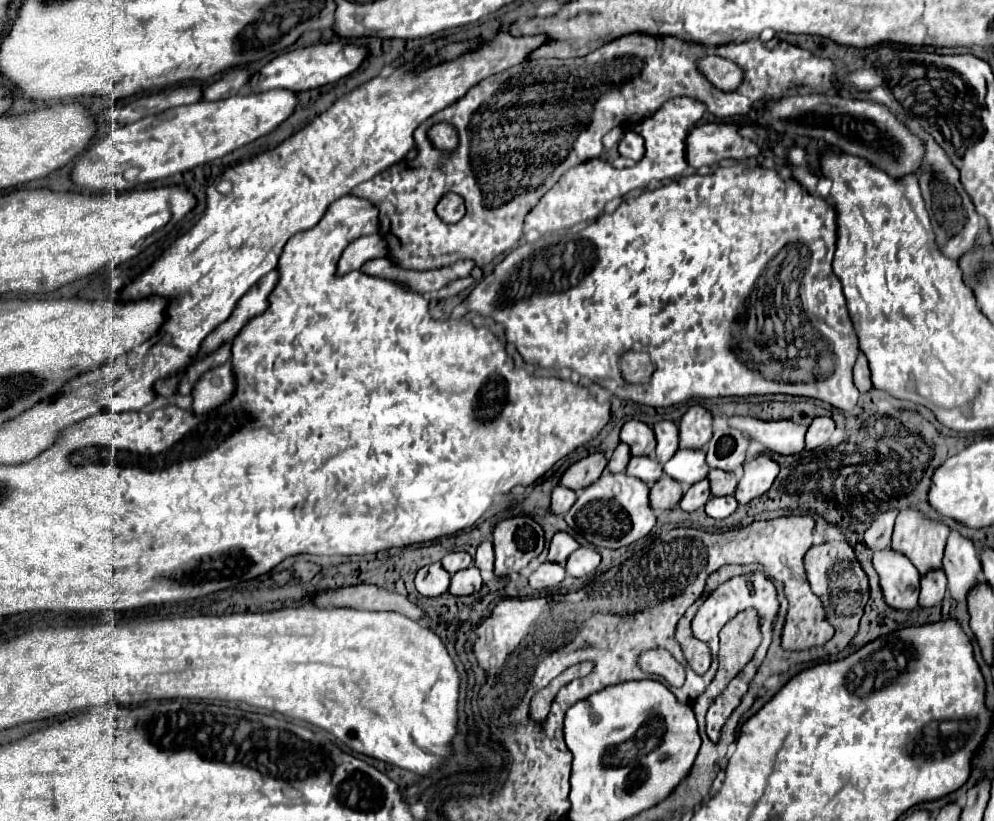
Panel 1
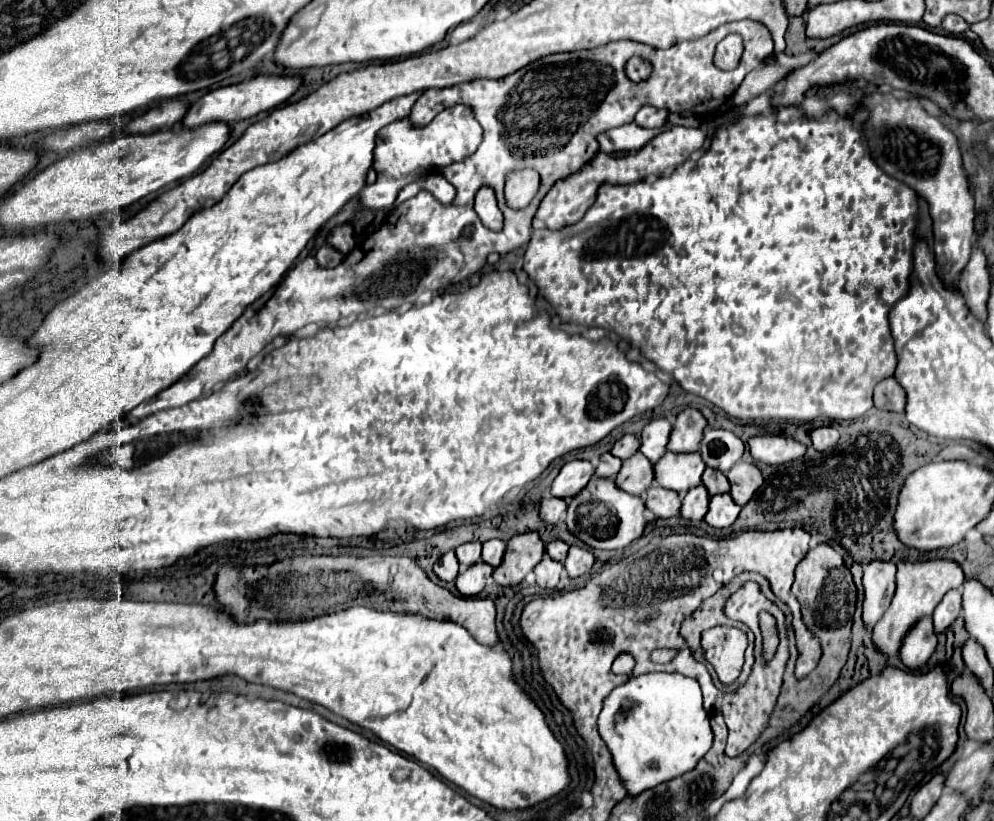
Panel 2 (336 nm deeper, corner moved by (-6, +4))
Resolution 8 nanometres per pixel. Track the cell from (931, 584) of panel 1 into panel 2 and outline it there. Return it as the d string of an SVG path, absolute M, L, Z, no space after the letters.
M950 590L946 594L946 598L940 602L940 606L936 606L932 622L934 622L934 632L940 634L944 632L960 614L962 610L962 596L958 590Z

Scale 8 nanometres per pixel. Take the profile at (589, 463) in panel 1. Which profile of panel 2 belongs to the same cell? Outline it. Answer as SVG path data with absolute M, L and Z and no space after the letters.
M572 460L568 464L562 466L562 470L558 472L558 476L554 478L550 492L556 498L568 498L568 496L576 496L578 490L588 484L590 476L594 474L594 466L586 460Z

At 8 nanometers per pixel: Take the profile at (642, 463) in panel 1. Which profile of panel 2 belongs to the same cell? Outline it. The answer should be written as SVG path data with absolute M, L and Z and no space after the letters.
M636 452L632 458L622 462L622 468L618 470L614 484L620 490L626 490L628 494L642 496L650 488L652 480L654 480L652 464L648 462L648 458L644 458L640 452Z

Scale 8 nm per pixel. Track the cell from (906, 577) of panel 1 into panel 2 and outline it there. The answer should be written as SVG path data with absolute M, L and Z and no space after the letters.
M924 618L912 628L912 634L904 638L904 648L900 648L900 660L906 668L922 668L936 650L936 634L932 628L932 618Z

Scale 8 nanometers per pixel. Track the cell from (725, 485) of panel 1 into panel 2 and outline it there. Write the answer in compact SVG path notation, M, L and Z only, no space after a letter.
M704 470L702 474L702 484L706 486L708 494L714 496L714 494L722 494L722 492L730 492L730 482L724 474L720 474L718 470Z

